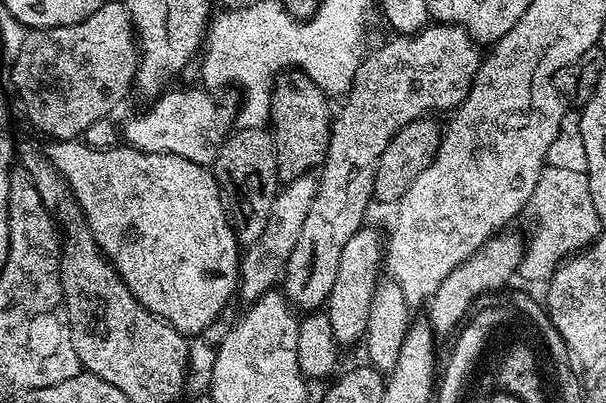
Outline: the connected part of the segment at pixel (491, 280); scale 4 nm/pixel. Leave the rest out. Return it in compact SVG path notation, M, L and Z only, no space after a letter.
M504 232L486 241L475 254L470 256L462 265L445 277L433 297L429 299L427 319L435 333L442 334L453 330L467 317L473 303L481 294L499 291L512 276L517 275L517 269L522 262L525 243L523 237Z

